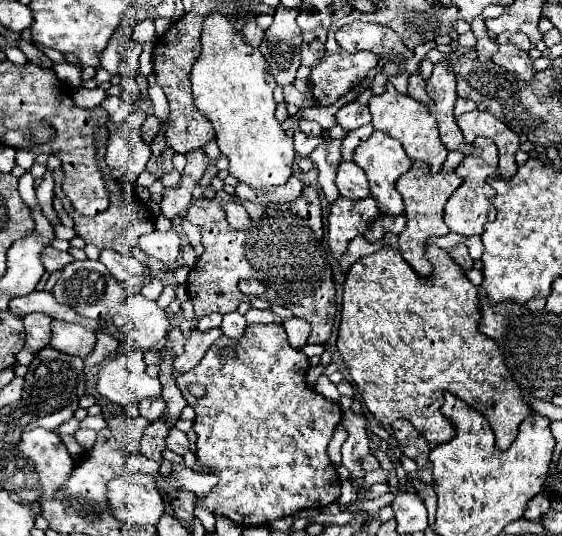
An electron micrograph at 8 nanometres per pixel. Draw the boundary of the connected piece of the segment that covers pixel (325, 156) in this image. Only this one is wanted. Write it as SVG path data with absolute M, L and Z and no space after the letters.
M326 138L312 154L310 154L310 160L318 166L320 174L318 174L318 182L324 190L324 196L326 200L332 204L340 194L338 194L338 188L334 184L334 172L342 160L342 138L340 140L332 140L332 138Z

